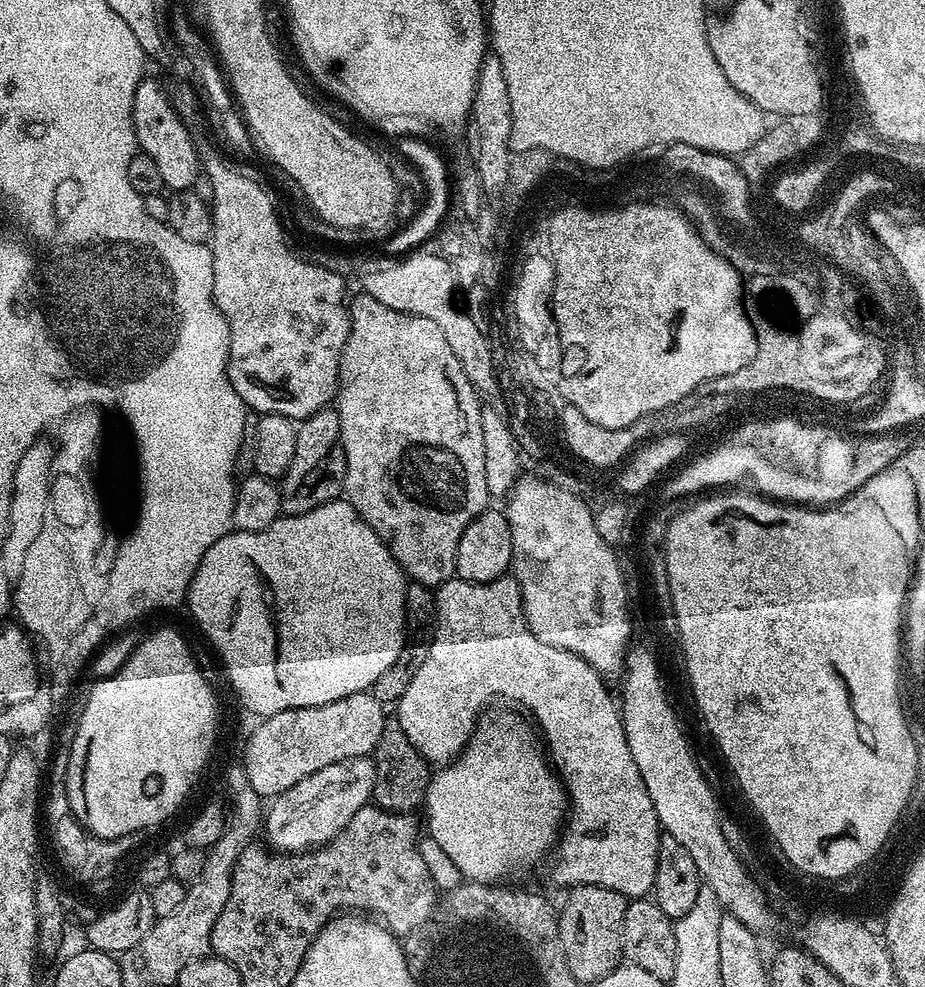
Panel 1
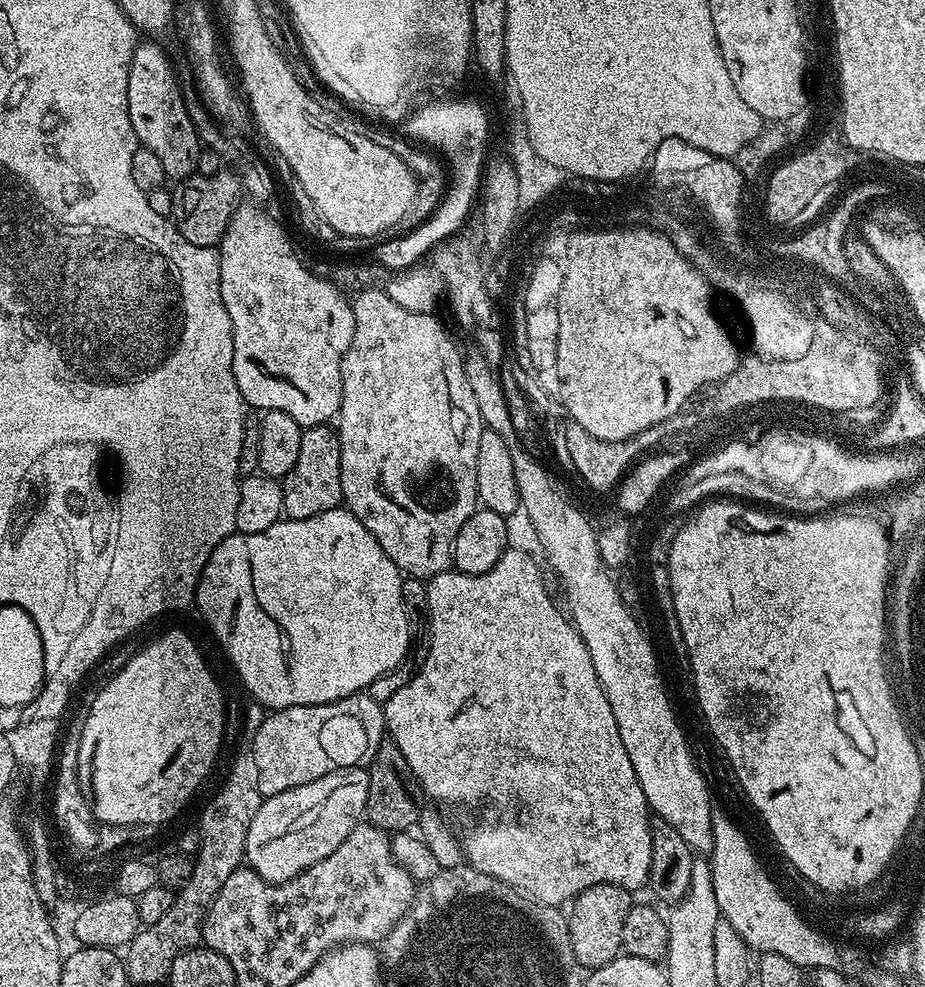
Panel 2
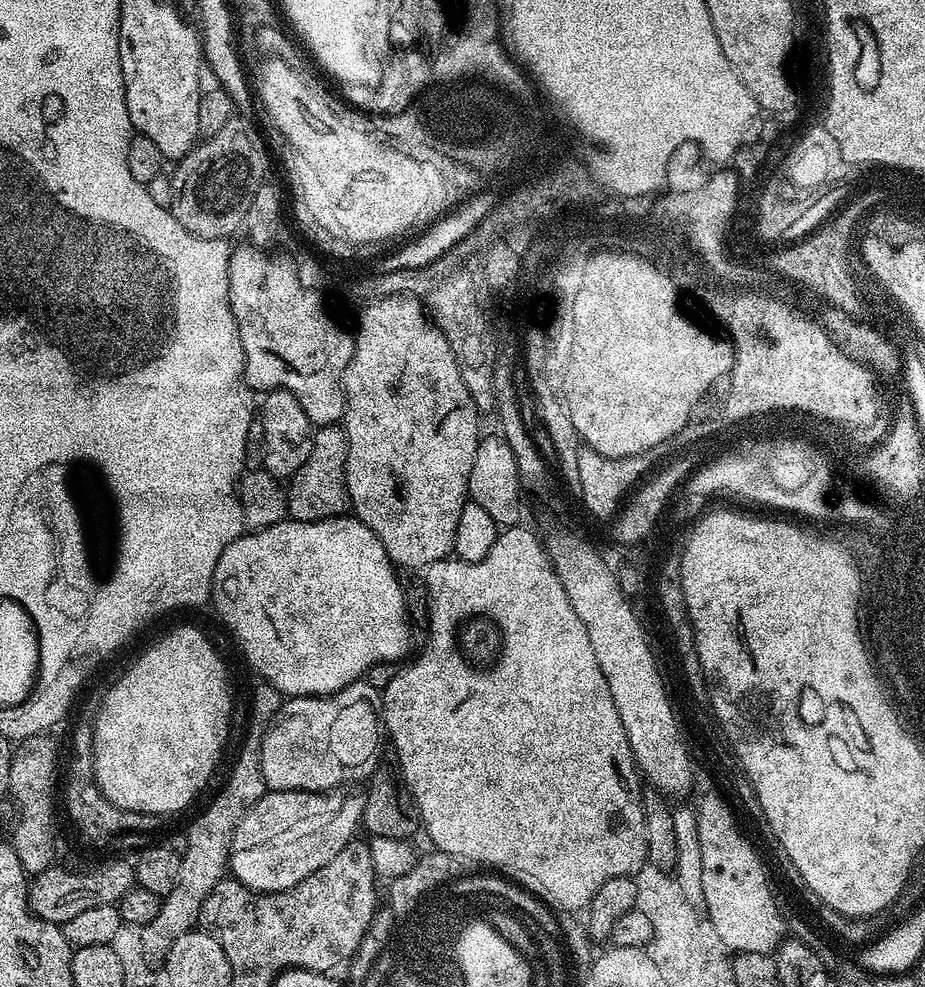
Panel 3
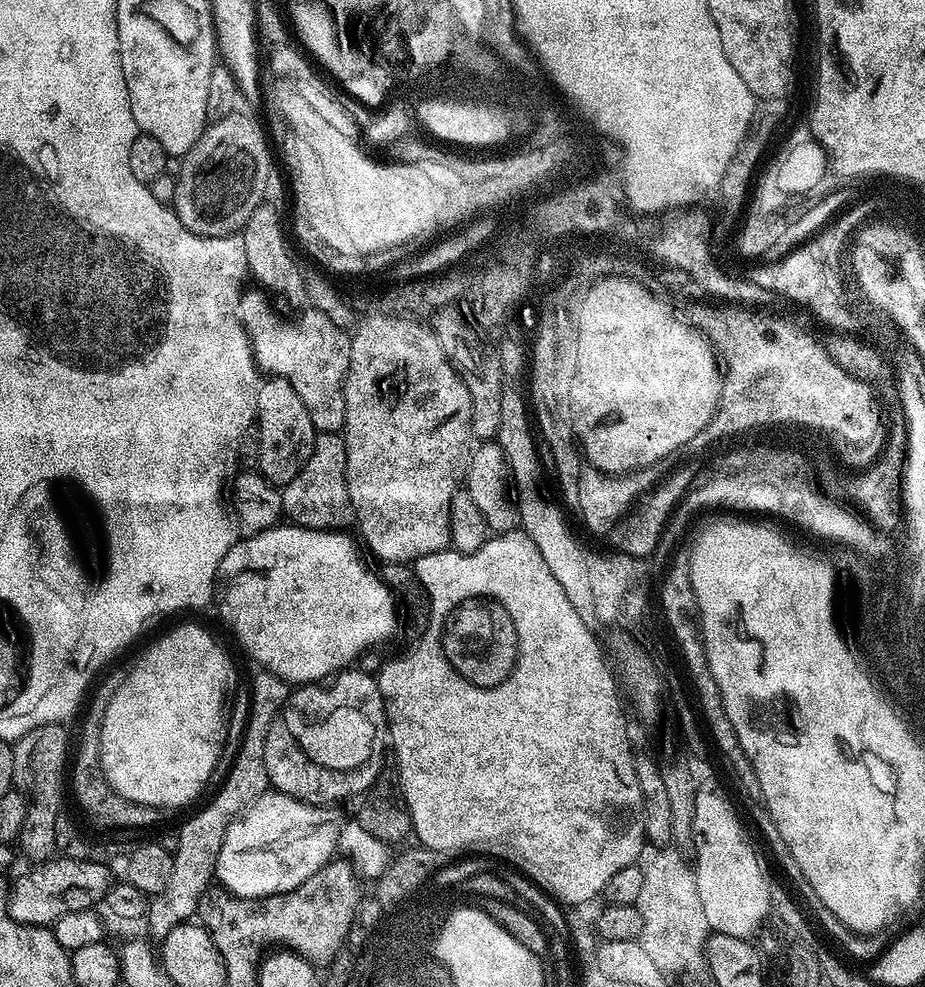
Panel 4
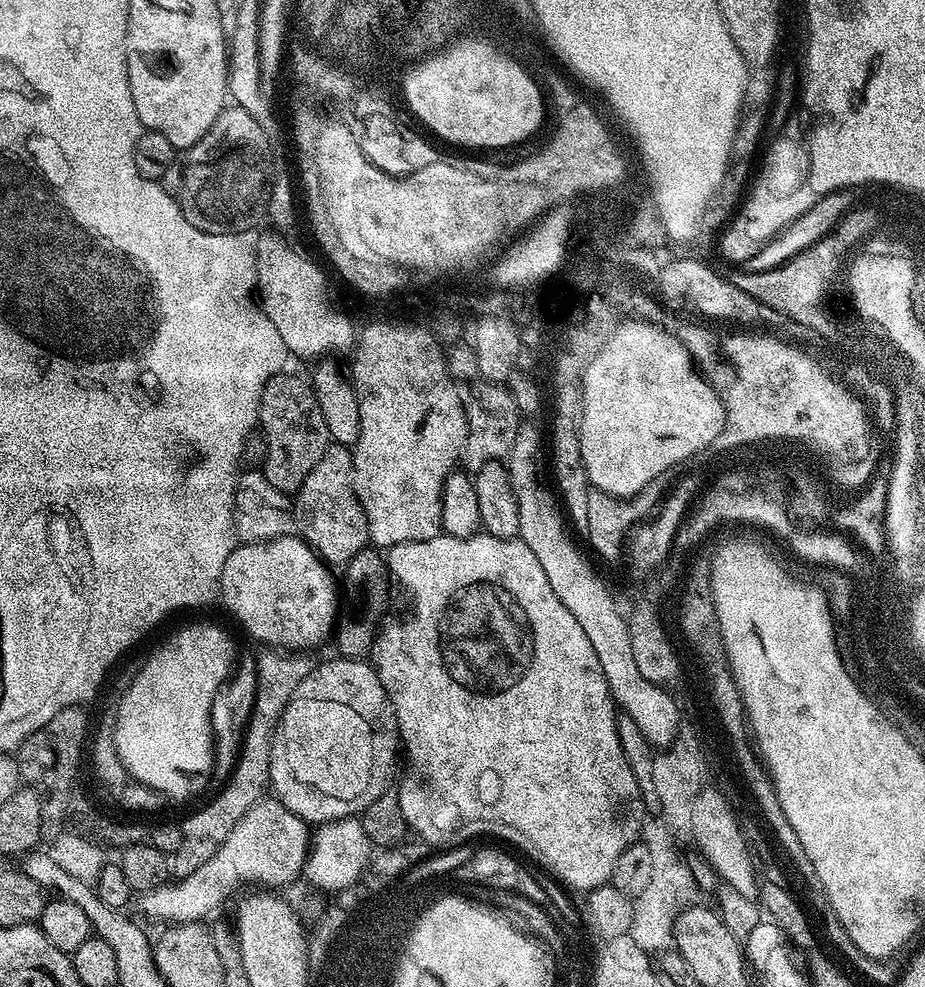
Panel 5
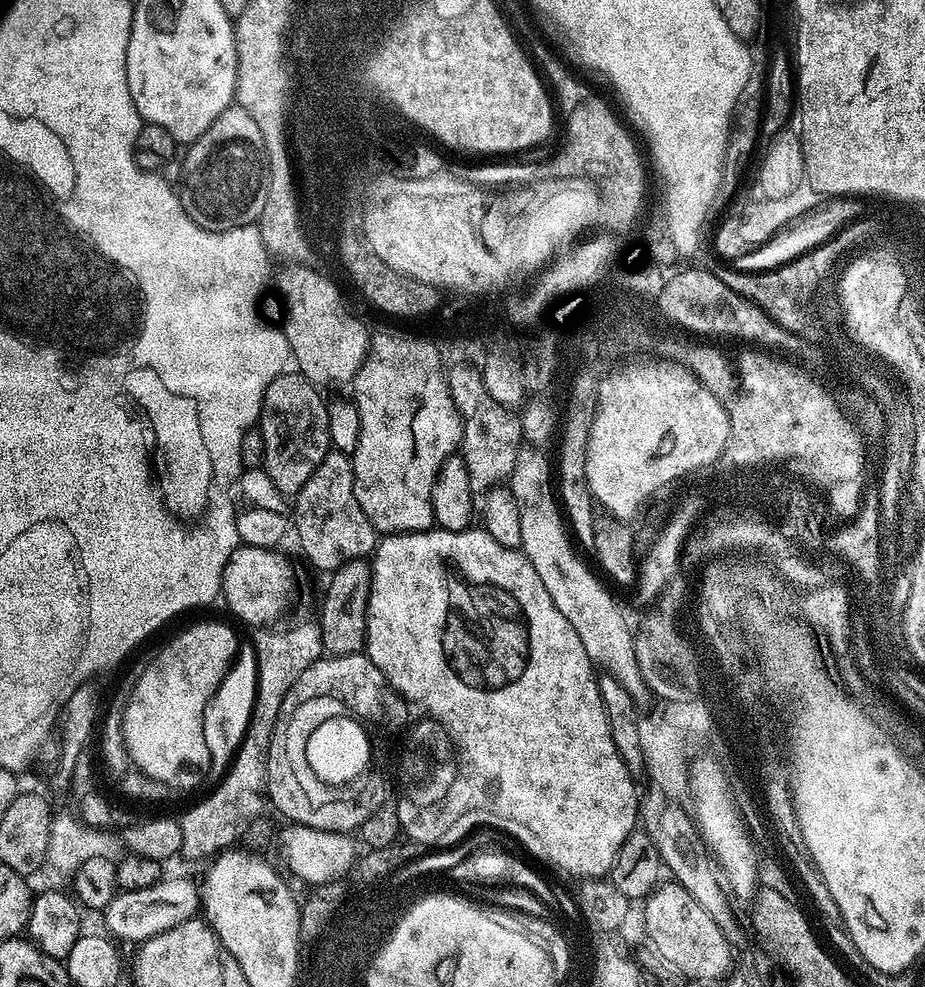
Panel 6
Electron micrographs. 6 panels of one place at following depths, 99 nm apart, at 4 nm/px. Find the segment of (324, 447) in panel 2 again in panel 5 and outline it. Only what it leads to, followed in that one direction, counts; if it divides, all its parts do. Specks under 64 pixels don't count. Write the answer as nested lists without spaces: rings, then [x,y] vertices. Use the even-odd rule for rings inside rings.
[[[329,443],[326,454],[318,458],[318,466],[306,474],[306,482],[294,493],[294,528],[329,566],[346,565],[354,554],[369,547],[368,523],[356,497],[349,445]]]

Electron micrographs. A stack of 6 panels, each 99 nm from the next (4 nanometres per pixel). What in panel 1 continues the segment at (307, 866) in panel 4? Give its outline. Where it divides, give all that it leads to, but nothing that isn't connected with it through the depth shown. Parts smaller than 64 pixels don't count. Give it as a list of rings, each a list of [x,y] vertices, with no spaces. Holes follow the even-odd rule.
[[[355,756],[353,760],[334,762],[310,774],[310,778],[302,778],[298,786],[290,786],[290,790],[271,801],[272,809],[269,812],[267,809],[262,820],[263,835],[268,835],[267,843],[275,851],[285,854],[323,848],[352,821],[358,810],[369,807],[375,777],[375,763],[368,756]]]

